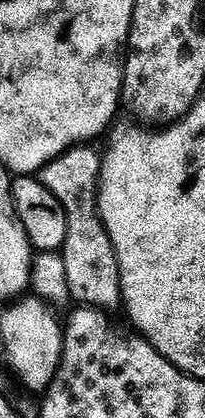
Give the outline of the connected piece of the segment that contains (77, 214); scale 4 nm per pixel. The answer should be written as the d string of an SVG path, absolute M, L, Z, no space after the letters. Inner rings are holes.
M80 144L73 147L61 157L47 163L39 173L39 180L50 192L53 192L61 201L69 217L69 238L61 252L66 263L68 285L71 291L85 291L91 287L89 279L97 275L95 271L85 271L85 269L101 269L101 251L111 251L115 248L112 239L108 237L108 231L104 227L102 219L98 216L98 188L99 178L102 175L102 154L94 148L92 144Z

